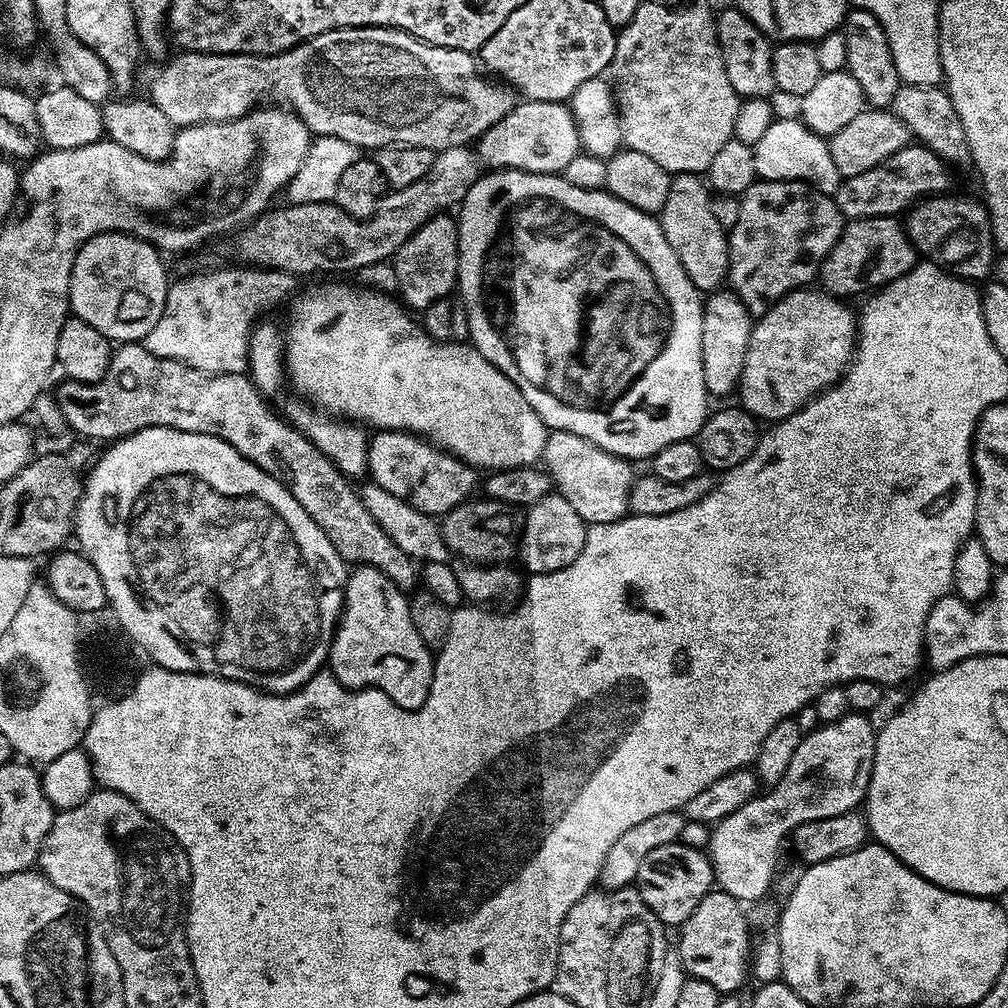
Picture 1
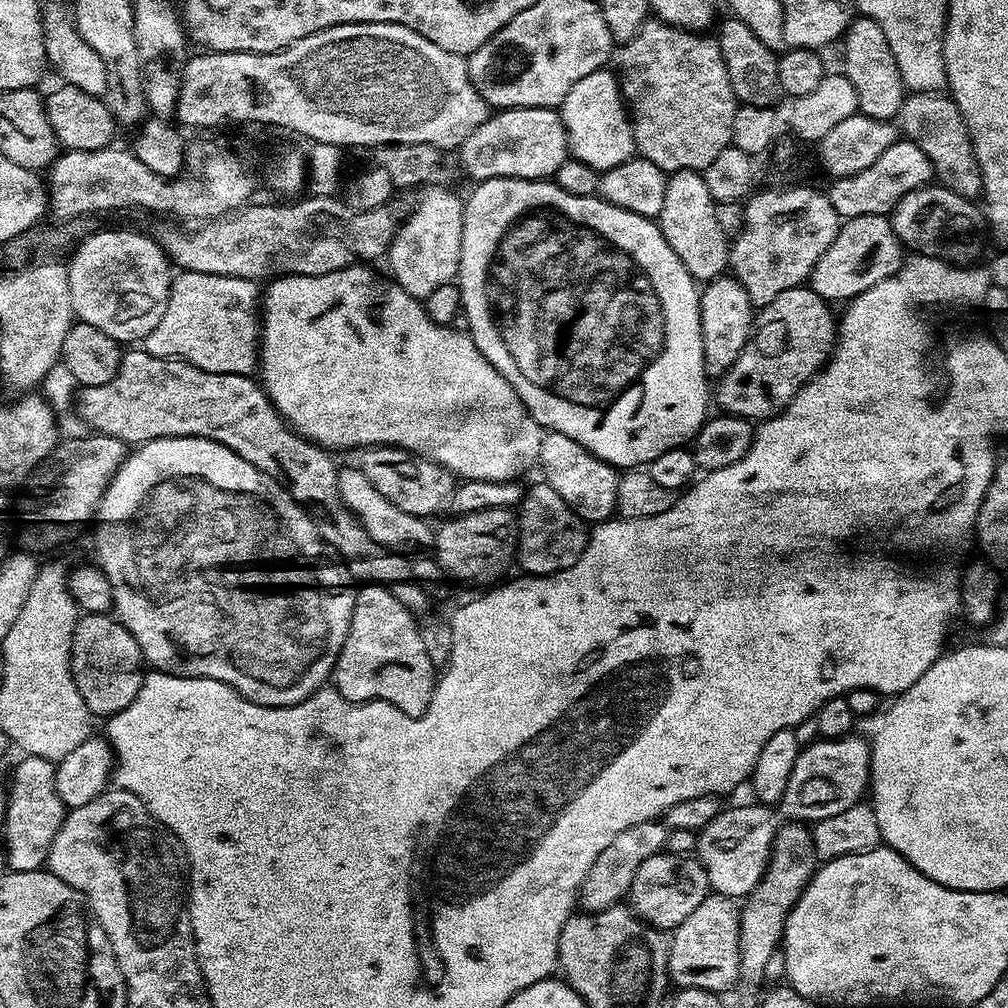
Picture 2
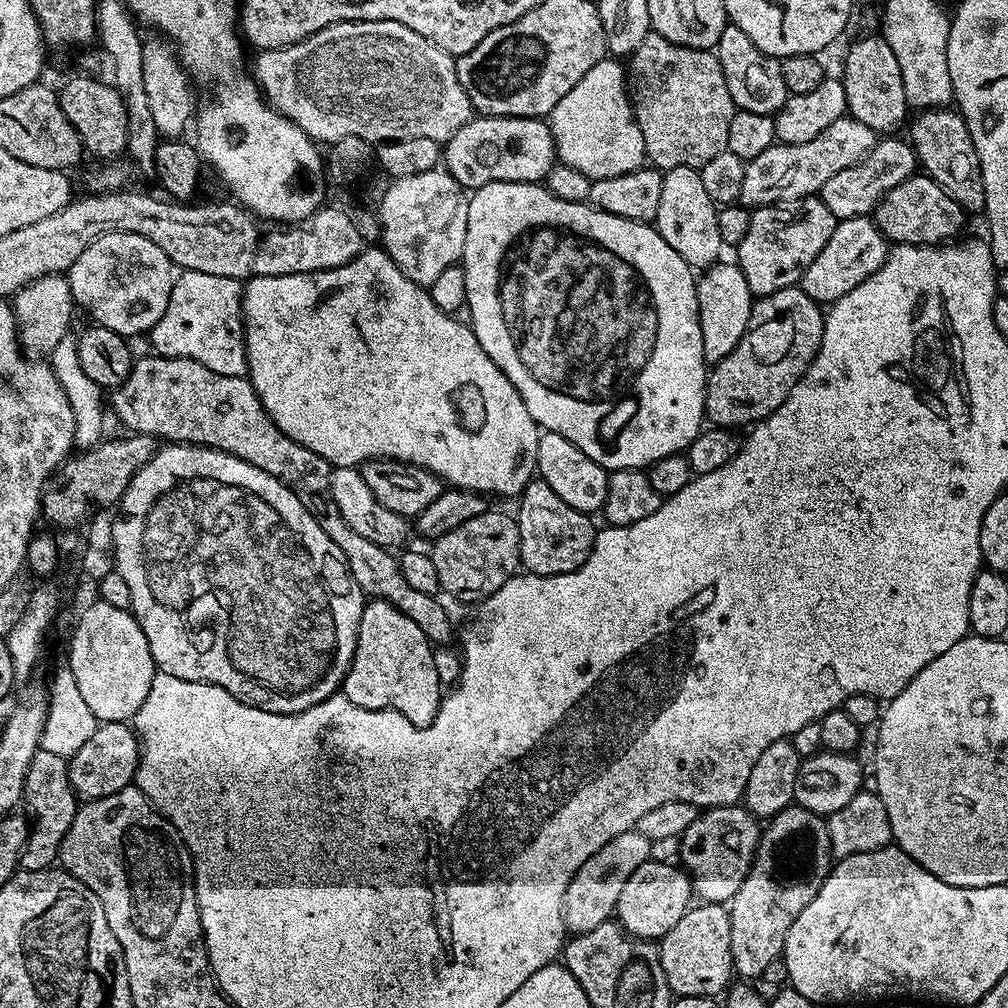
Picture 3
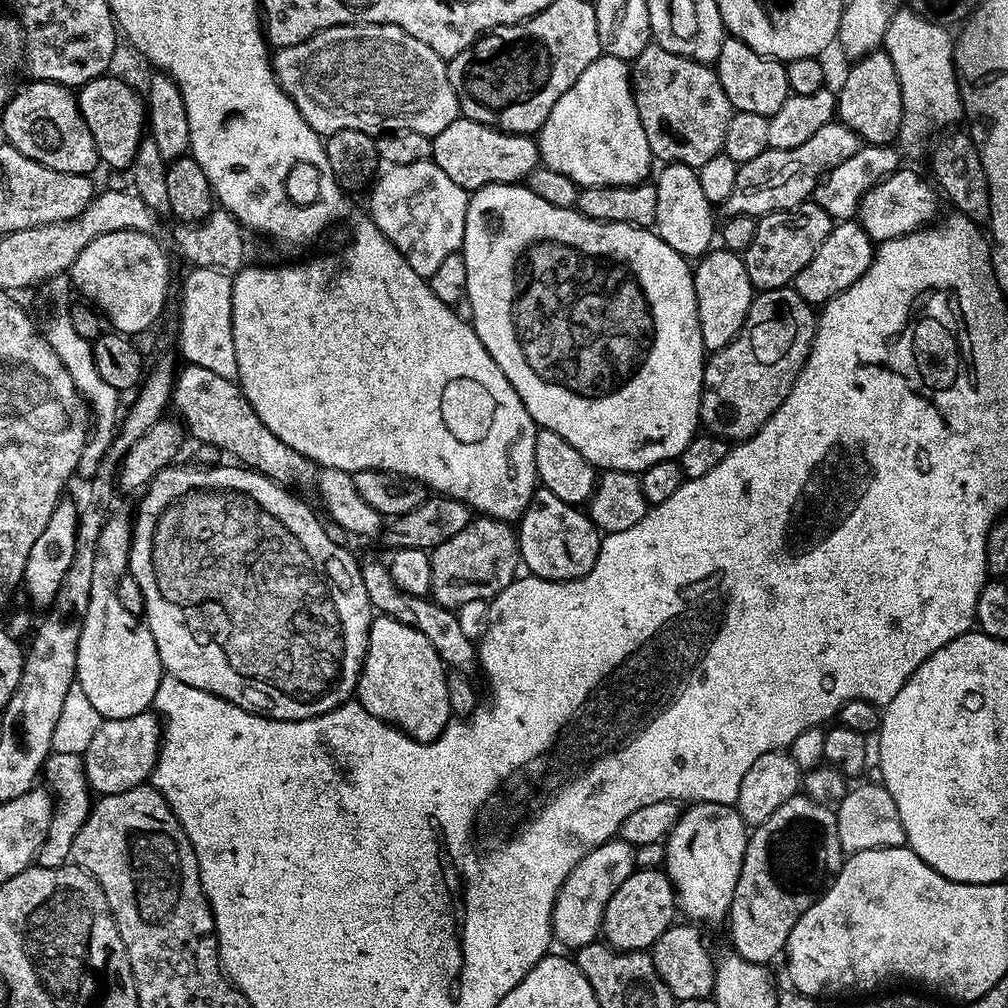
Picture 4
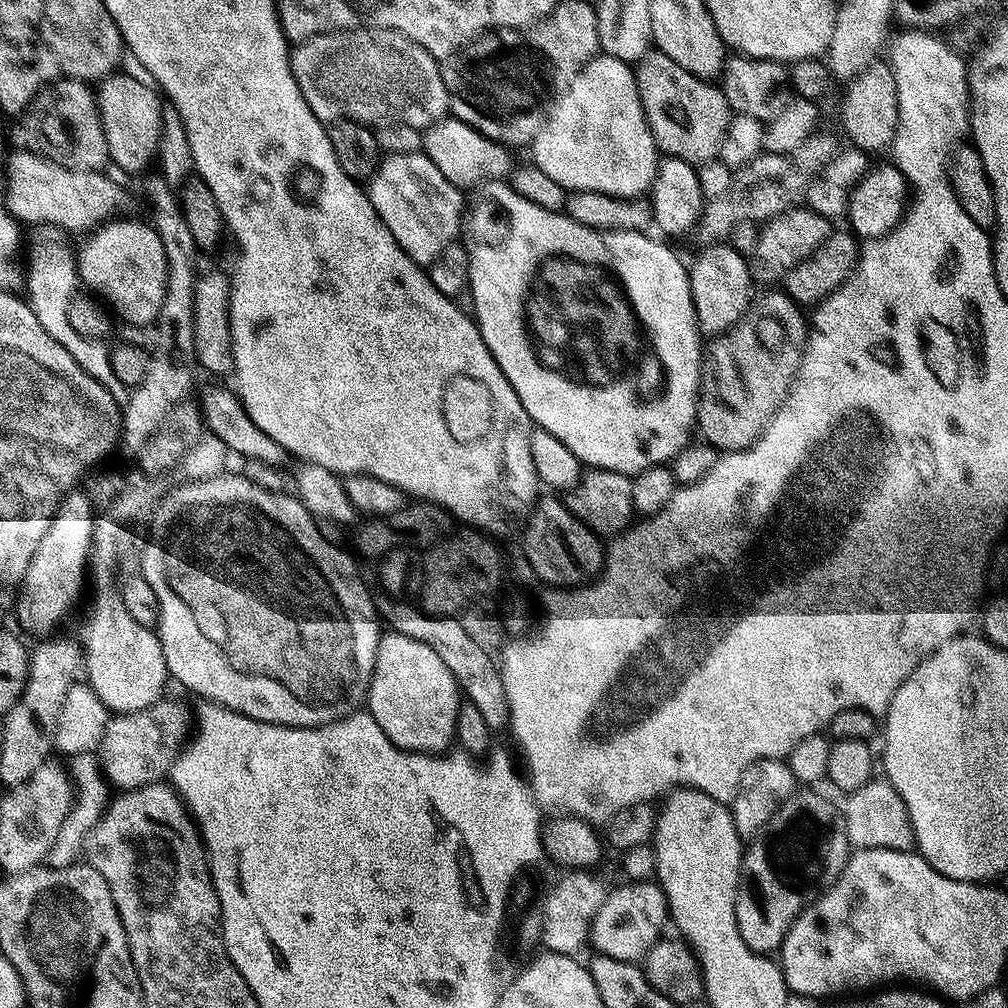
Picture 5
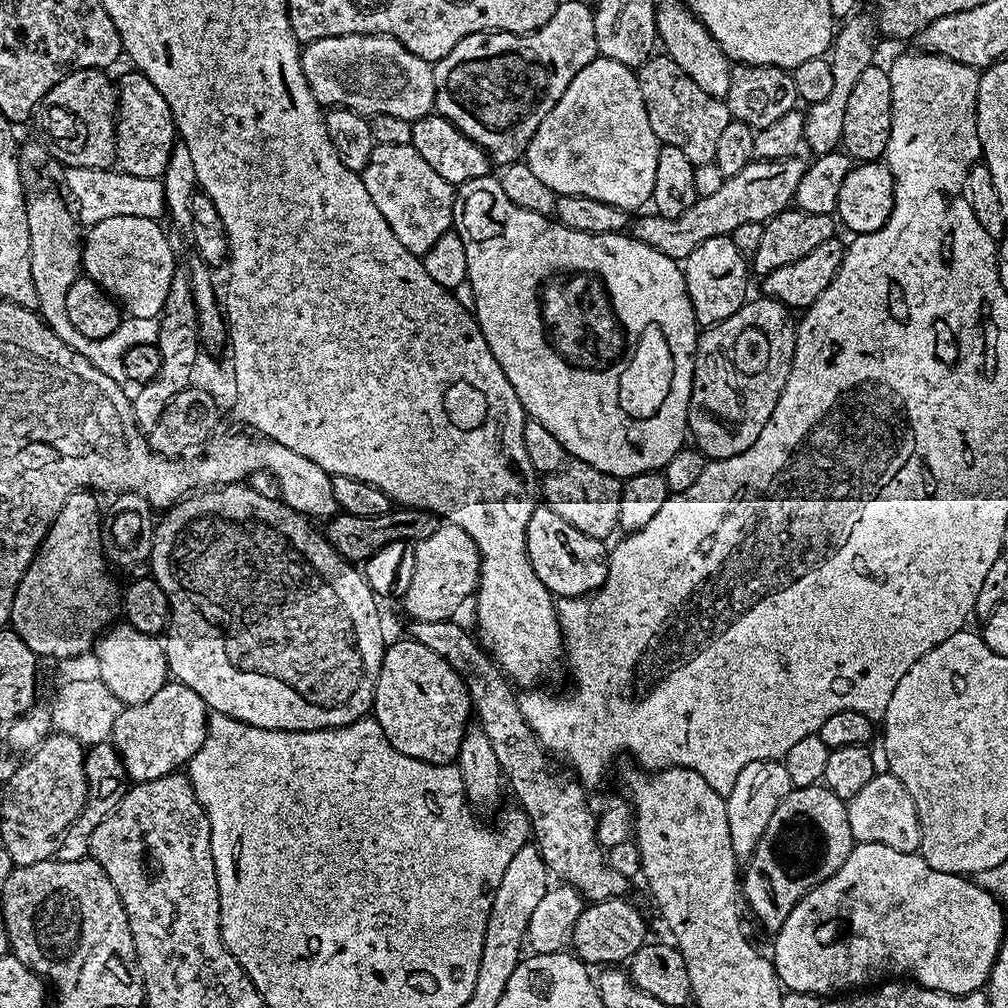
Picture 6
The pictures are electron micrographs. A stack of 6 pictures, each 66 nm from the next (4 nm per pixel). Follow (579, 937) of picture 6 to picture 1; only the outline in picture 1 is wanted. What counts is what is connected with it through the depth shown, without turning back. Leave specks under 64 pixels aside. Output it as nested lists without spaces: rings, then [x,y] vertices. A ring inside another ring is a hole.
[[[682,843],[658,846],[658,850],[650,850],[646,854],[646,862],[642,862],[642,870],[638,870],[636,884],[642,894],[642,902],[654,910],[661,924],[665,926],[682,926],[690,914],[702,902],[702,898],[714,888],[712,862],[701,849],[686,846]]]

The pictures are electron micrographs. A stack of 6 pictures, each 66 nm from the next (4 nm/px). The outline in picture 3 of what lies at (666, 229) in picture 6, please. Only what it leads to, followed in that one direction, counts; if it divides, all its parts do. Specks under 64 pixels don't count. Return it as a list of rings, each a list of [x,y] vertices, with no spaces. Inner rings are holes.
[[[845,114],[826,126],[818,138],[810,138],[810,142],[797,144],[770,145],[758,158],[747,161],[742,178],[742,192],[739,203],[745,208],[761,208],[763,204],[788,204],[791,200],[801,200],[807,196],[815,196],[822,186],[834,174],[846,170],[846,166],[854,166],[874,150],[878,134],[870,130],[870,126],[853,120]]]

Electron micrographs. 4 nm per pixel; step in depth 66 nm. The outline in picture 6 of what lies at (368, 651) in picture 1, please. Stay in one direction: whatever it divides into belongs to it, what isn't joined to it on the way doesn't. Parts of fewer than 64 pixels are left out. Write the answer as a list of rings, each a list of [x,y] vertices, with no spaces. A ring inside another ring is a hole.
[[[403,638],[397,644],[389,643],[384,650],[384,662],[376,683],[374,719],[382,726],[388,744],[410,758],[425,760],[427,764],[452,764],[457,759],[463,736],[470,727],[470,699],[464,680],[434,650],[422,642]]]

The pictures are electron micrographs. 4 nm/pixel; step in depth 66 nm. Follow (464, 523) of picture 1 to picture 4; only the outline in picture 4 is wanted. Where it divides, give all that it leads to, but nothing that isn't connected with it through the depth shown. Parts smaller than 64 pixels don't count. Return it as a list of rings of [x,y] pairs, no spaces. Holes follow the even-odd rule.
[[[490,516],[473,518],[466,530],[442,542],[430,555],[431,599],[453,610],[460,610],[463,604],[472,604],[475,600],[490,602],[510,586],[522,568],[520,541],[513,525]]]

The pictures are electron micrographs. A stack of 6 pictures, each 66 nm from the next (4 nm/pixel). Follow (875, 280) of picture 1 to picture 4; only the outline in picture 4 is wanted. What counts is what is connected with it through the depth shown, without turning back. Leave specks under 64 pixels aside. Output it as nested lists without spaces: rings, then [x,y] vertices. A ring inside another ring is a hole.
[[[855,219],[842,220],[833,223],[830,234],[822,246],[818,246],[818,254],[806,262],[806,266],[796,276],[794,287],[796,293],[802,297],[808,304],[813,306],[823,306],[832,300],[842,290],[854,286],[862,274],[872,264],[874,255],[874,242],[862,230],[862,226]]]

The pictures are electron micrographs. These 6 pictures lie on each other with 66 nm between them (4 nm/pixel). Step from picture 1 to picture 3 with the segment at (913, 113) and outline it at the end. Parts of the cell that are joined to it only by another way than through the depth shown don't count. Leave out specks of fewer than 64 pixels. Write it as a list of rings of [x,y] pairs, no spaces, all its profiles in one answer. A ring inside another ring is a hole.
[[[948,106],[917,111],[907,125],[906,139],[912,149],[916,151],[919,167],[931,180],[938,182],[938,186],[942,186],[942,190],[946,190],[946,194],[950,194],[950,198],[954,198],[954,202],[958,202],[958,206],[962,206],[965,213],[983,213],[986,202],[986,186],[982,182],[982,166],[978,162],[978,150],[974,150],[974,138],[970,138],[970,130],[959,111]]]

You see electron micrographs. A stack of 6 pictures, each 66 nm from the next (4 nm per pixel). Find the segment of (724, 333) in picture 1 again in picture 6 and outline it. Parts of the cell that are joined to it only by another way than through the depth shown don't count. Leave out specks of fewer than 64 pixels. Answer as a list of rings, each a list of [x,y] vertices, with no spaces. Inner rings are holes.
[[[731,236],[706,238],[706,242],[702,242],[702,246],[698,246],[695,250],[690,250],[688,257],[682,261],[682,271],[684,281],[686,282],[686,290],[690,294],[692,309],[696,315],[697,325],[711,326],[722,322],[726,318],[730,318],[730,314],[737,312],[746,303],[746,297],[749,295],[747,292],[750,264],[745,256],[738,254],[738,250],[734,247]]]

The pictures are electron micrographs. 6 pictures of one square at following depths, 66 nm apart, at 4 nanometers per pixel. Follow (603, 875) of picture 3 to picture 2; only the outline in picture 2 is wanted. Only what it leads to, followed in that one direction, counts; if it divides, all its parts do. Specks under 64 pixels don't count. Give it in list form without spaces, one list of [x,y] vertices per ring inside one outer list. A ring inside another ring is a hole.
[[[647,820],[638,826],[630,826],[630,830],[622,830],[622,834],[618,834],[618,838],[614,838],[598,858],[594,858],[594,866],[590,866],[590,874],[586,874],[580,887],[579,907],[585,912],[601,912],[621,903],[634,882],[634,874],[638,874],[638,866],[642,866],[646,858],[664,851],[668,834],[669,829],[656,820]]]

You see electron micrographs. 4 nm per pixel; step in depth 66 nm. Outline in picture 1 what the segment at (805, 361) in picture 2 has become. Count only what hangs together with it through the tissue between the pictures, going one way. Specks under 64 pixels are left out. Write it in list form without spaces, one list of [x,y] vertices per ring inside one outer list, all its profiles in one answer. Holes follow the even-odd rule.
[[[805,286],[775,304],[764,316],[759,317],[752,325],[752,337],[746,350],[746,362],[742,366],[742,374],[738,385],[739,407],[744,408],[757,421],[775,422],[785,420],[799,408],[803,408],[809,400],[819,396],[825,388],[832,387],[848,370],[856,350],[856,330],[858,316],[847,308],[843,299],[834,297],[823,290],[811,292]]]

